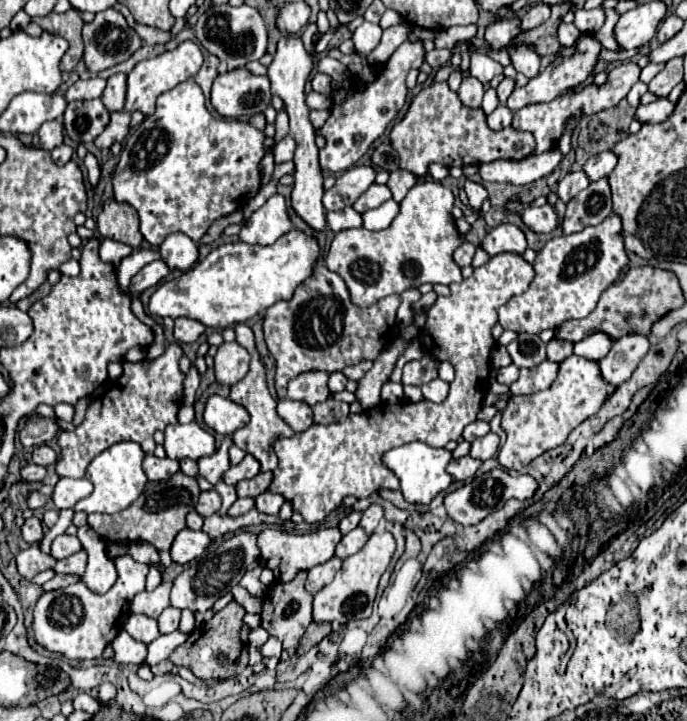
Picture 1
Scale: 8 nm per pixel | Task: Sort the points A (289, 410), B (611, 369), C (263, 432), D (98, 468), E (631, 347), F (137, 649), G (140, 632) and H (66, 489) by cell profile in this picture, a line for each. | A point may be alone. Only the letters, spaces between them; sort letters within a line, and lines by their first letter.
A
B E
C
D
F
G
H

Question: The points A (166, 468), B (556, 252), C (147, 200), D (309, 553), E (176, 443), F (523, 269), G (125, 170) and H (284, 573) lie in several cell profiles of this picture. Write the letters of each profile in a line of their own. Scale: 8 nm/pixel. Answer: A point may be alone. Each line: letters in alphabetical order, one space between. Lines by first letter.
A
B
C G
D H
E
F

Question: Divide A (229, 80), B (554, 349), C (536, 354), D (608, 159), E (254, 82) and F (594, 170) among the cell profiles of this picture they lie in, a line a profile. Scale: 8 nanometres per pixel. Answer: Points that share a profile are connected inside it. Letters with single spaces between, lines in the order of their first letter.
A E
B
C
D F

